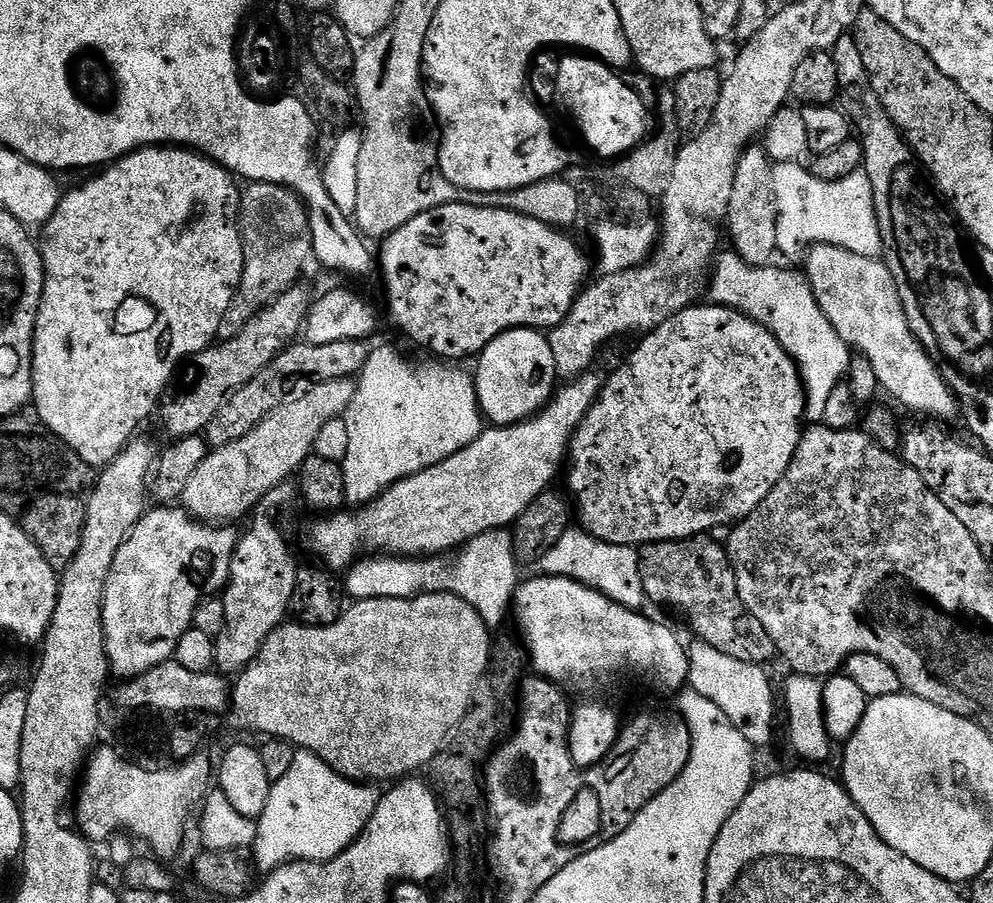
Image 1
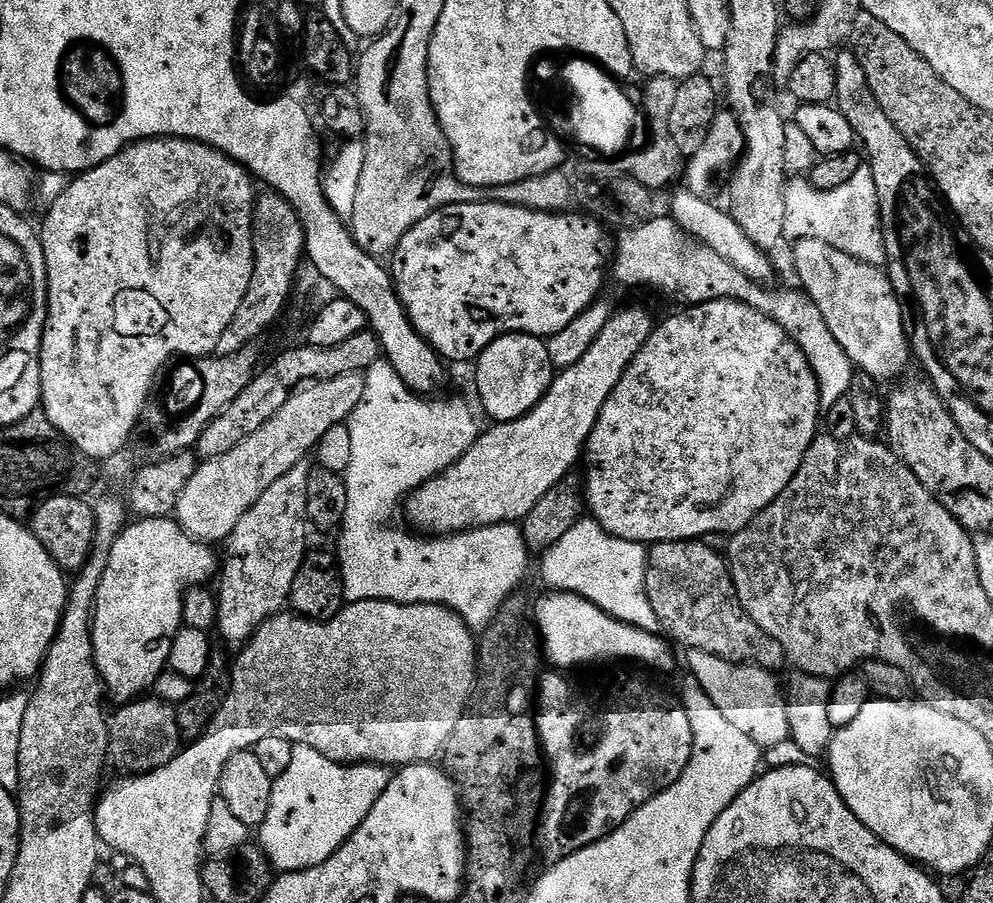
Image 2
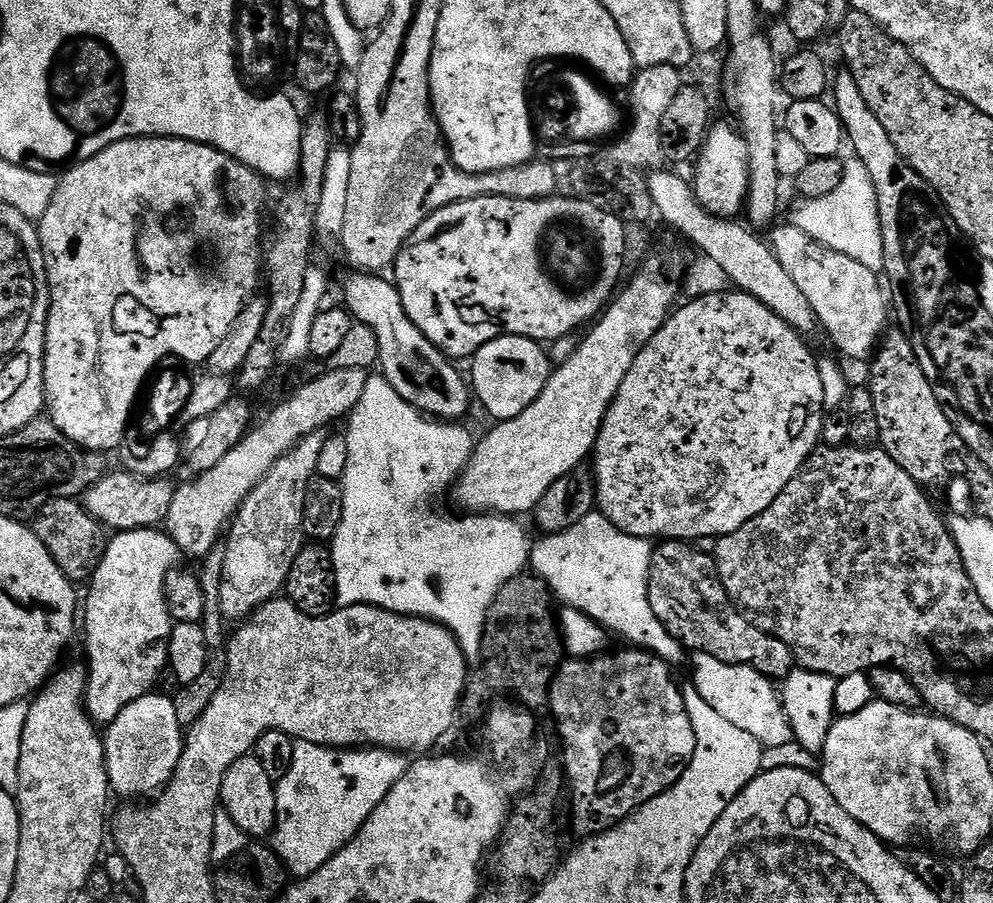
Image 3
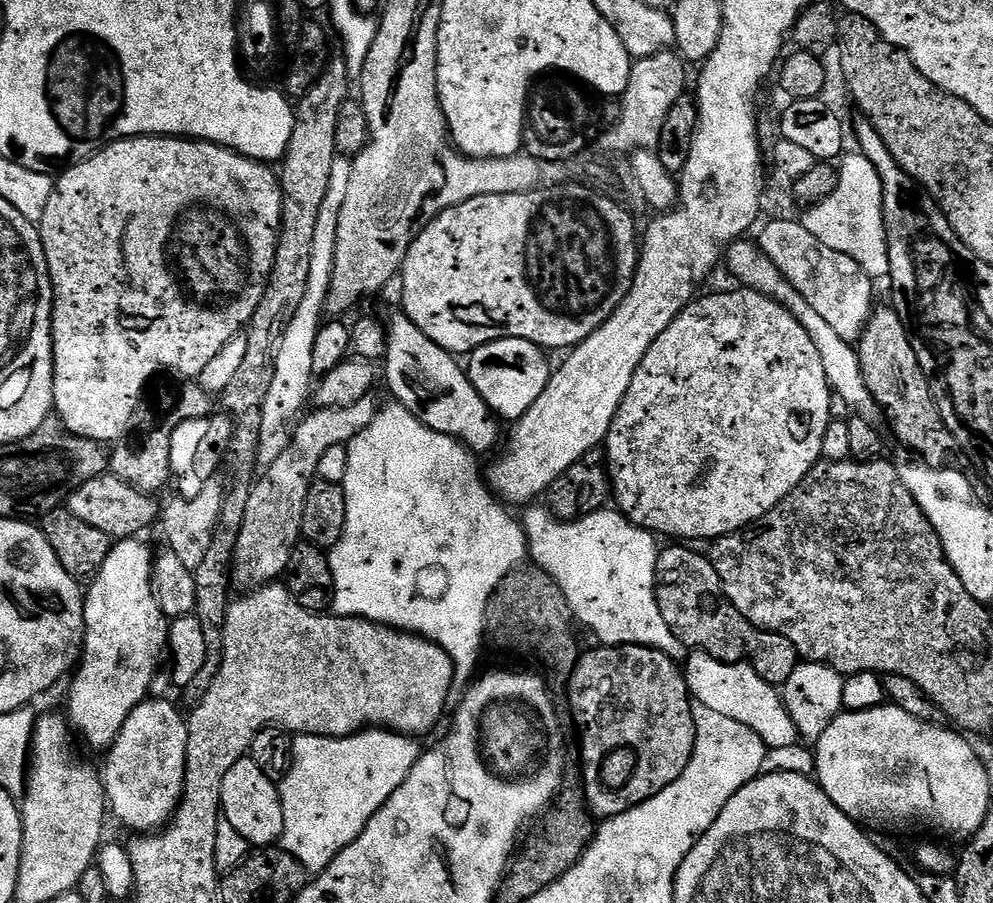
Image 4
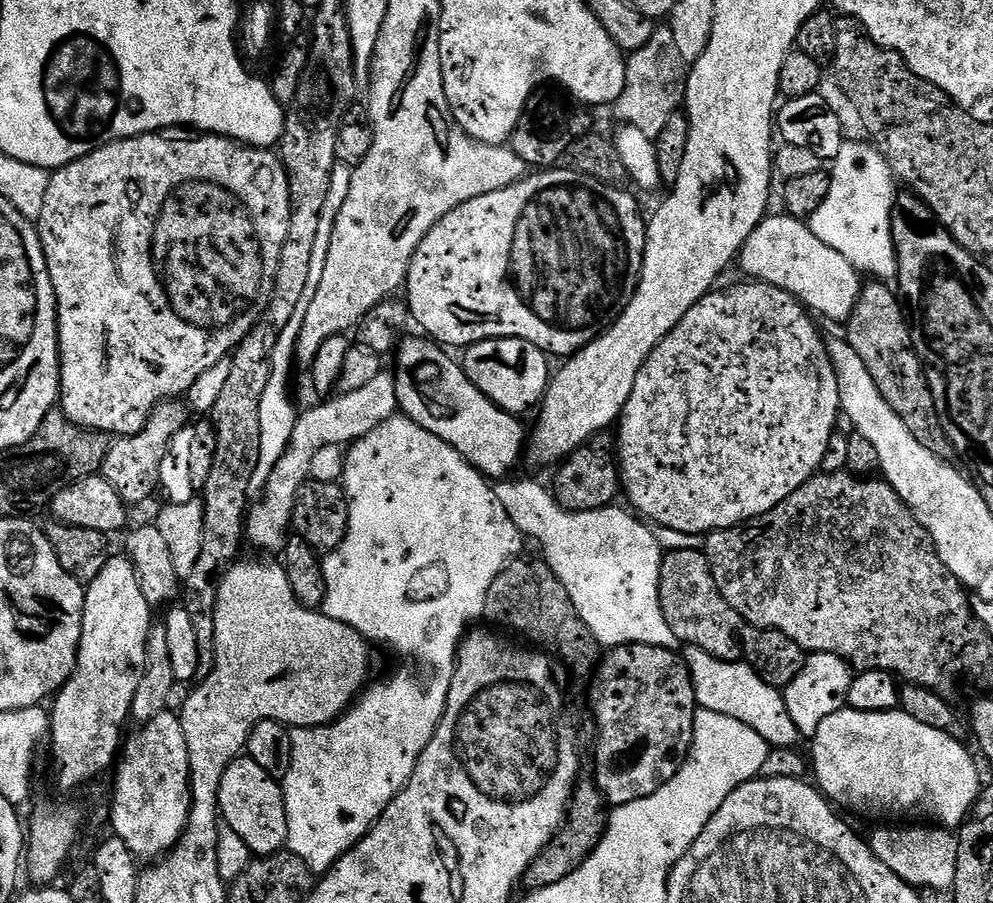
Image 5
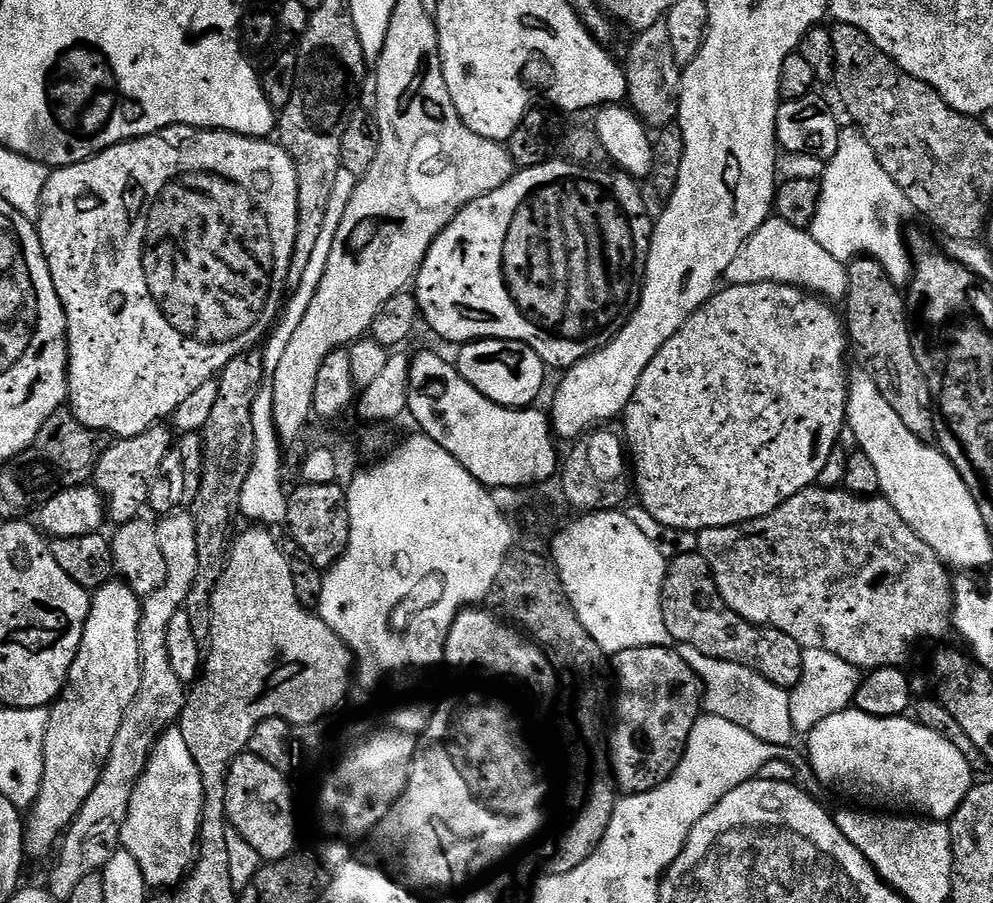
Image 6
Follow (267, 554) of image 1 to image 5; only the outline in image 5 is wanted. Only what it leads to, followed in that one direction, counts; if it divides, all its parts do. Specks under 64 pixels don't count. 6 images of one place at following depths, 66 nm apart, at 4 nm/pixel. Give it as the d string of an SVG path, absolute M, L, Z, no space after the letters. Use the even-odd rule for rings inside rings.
M381 370L367 386L340 392L316 403L320 404L306 409L297 418L296 424L294 420L288 433L288 445L284 447L282 458L278 458L274 470L270 470L270 478L259 493L260 501L257 504L255 501L246 513L246 540L249 545L253 544L256 548L283 549L292 528L298 490L310 479L310 465L314 454L318 454L322 446L350 446L354 441L370 434L370 430L374 430L382 422L397 415L400 403L396 377L391 371Z

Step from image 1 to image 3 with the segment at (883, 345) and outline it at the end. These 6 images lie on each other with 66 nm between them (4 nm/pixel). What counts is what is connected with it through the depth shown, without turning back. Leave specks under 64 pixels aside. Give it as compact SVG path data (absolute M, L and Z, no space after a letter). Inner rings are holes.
M780 227L771 229L771 249L798 290L802 290L806 302L810 302L819 327L824 327L832 335L842 355L852 360L867 361L890 324L890 300L881 277L862 266L862 262L854 262L854 258L846 258L846 254L830 250L830 246L822 246L810 238L810 234L802 234L802 230Z

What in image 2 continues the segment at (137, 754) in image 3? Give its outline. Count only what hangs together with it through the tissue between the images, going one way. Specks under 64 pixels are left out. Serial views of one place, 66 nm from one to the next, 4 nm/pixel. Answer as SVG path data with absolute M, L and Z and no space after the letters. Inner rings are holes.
M137 698L125 703L111 717L108 726L108 755L111 763L117 764L124 774L143 774L167 766L176 753L181 751L182 741L176 710L173 705L159 698Z

